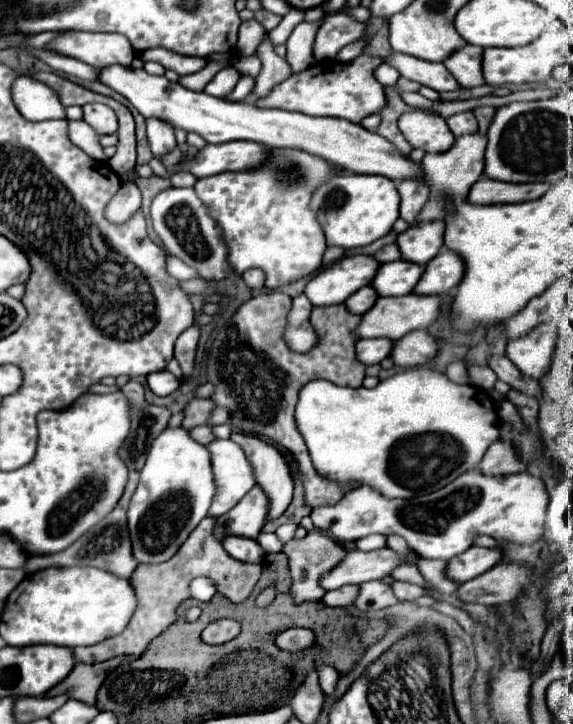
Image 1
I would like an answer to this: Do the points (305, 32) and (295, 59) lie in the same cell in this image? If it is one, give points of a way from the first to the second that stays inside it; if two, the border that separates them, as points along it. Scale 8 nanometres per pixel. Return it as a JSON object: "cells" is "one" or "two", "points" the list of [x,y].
{"cells":"one","points":[[300,45]]}

